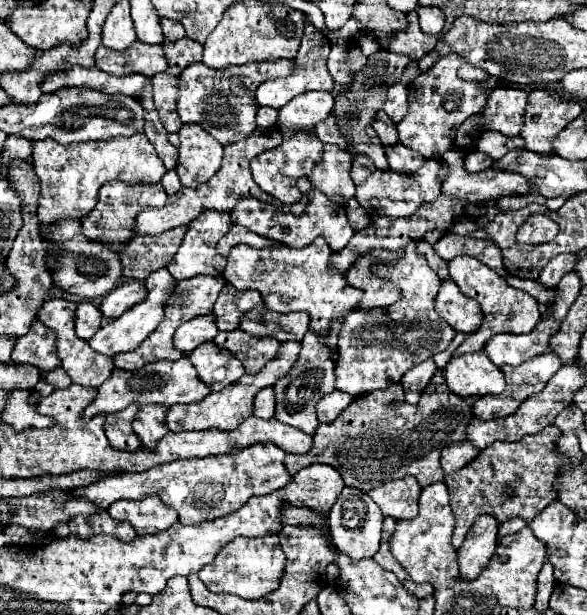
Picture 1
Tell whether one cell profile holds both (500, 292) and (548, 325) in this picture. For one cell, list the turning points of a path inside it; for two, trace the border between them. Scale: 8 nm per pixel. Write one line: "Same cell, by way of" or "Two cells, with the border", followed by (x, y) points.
Two cells, with the border (483, 350), (484, 344), (496, 334), (508, 333), (518, 335), (531, 332), (540, 321), (541, 312)

